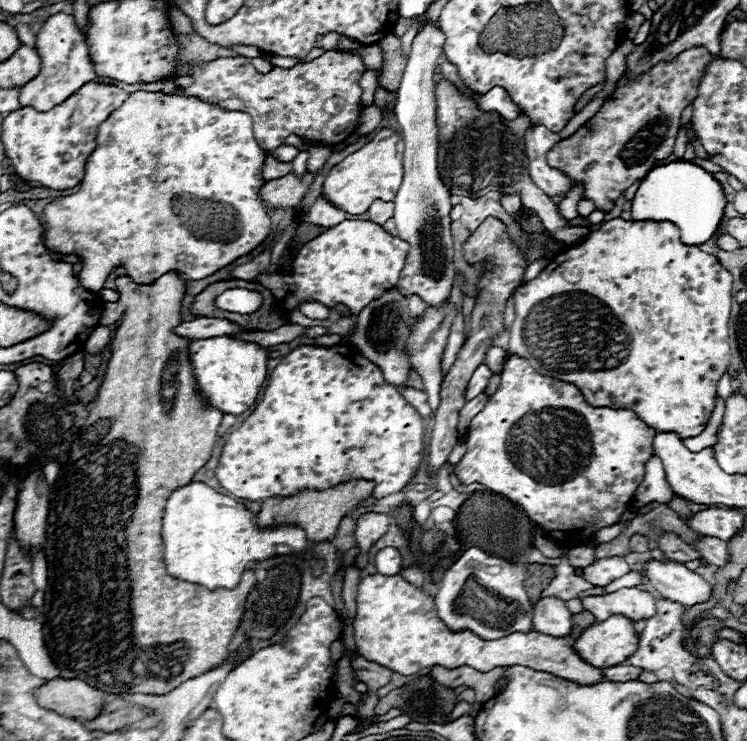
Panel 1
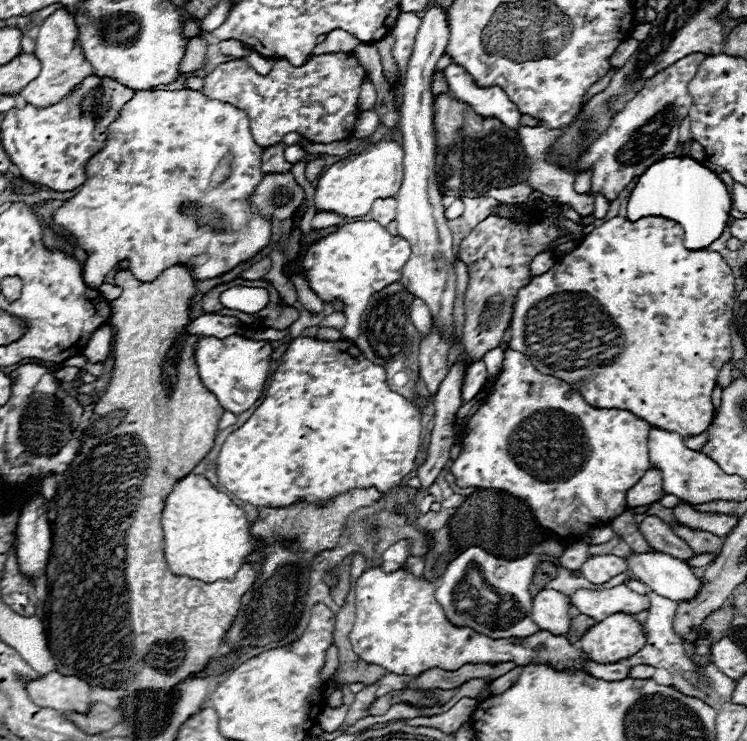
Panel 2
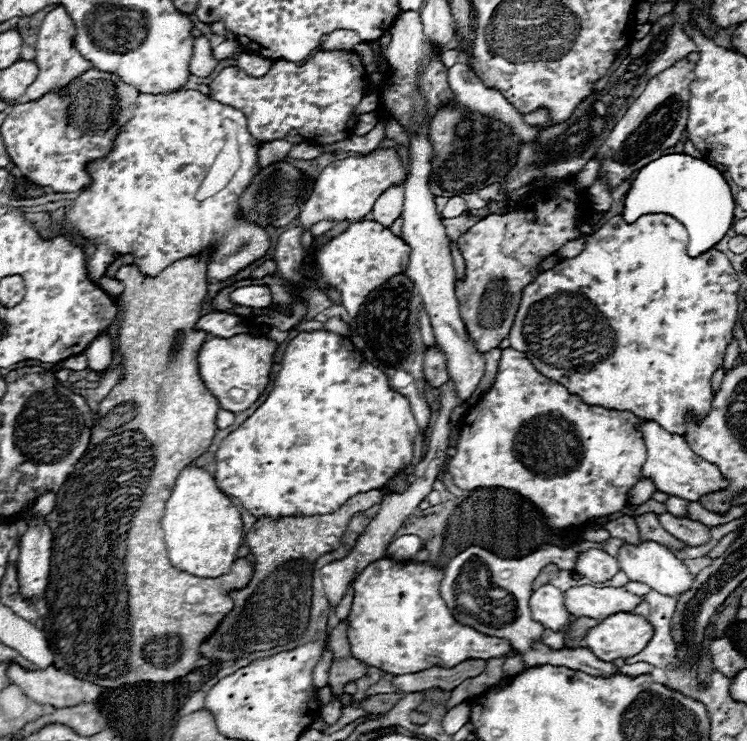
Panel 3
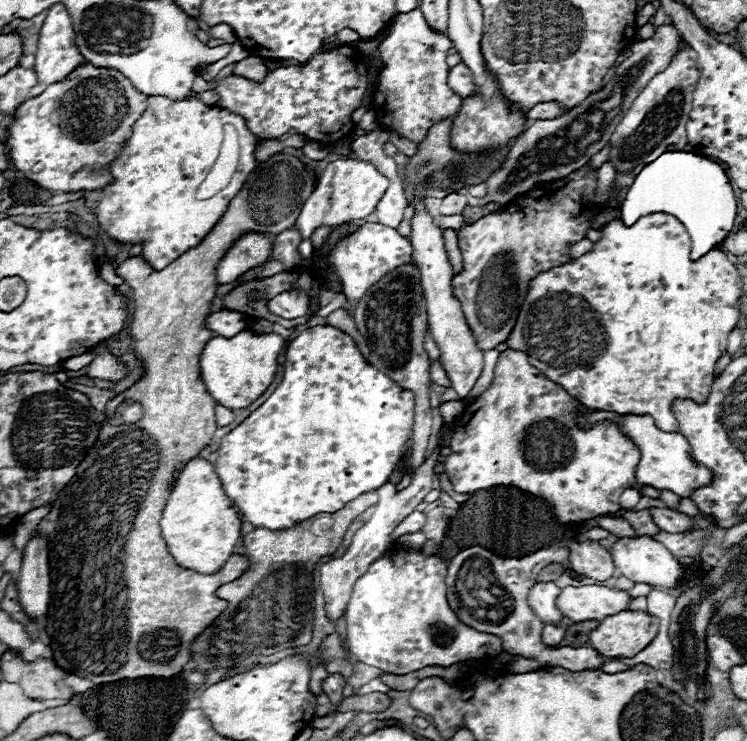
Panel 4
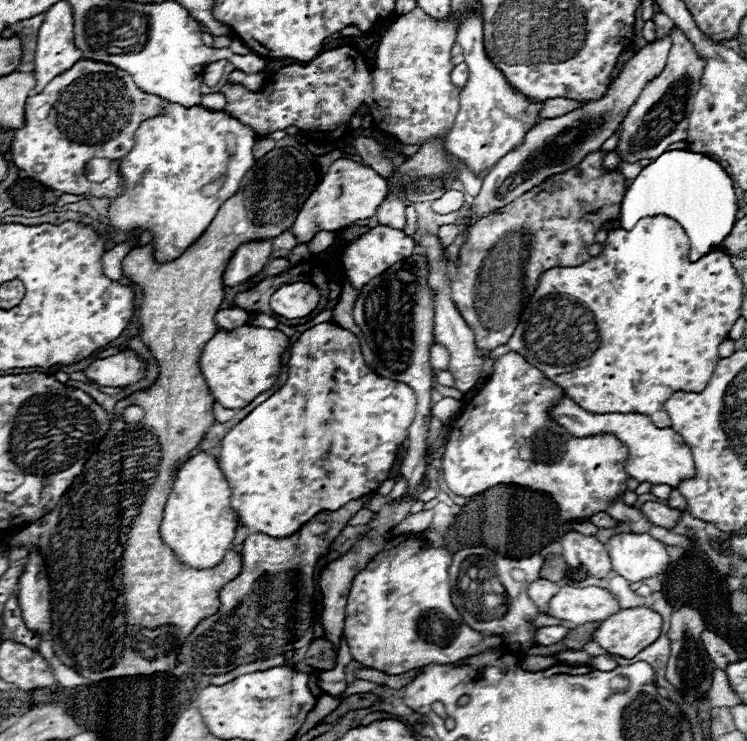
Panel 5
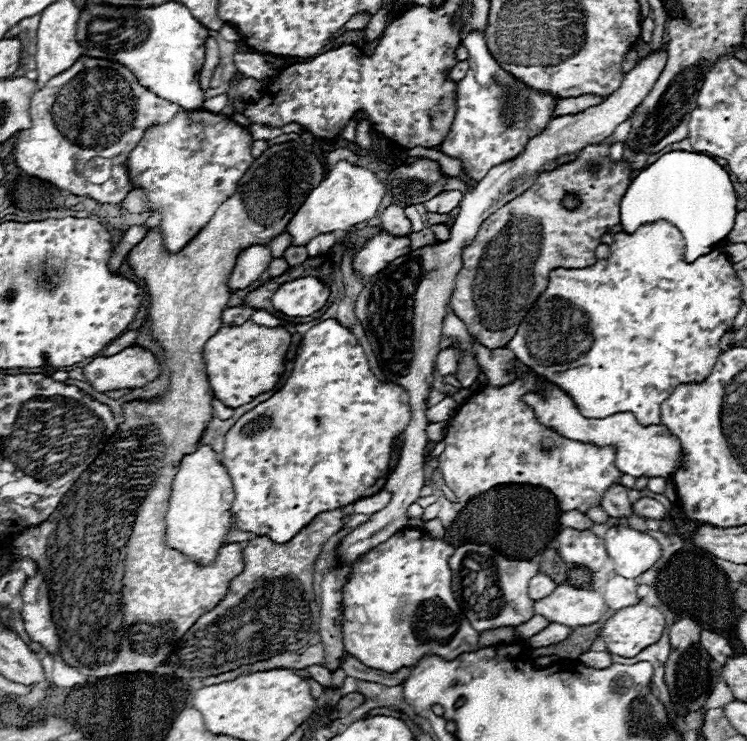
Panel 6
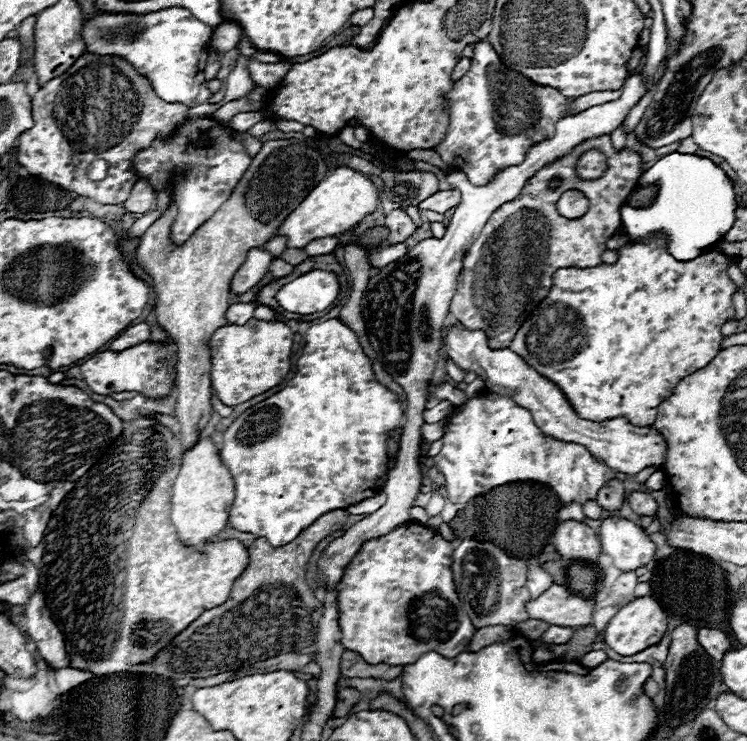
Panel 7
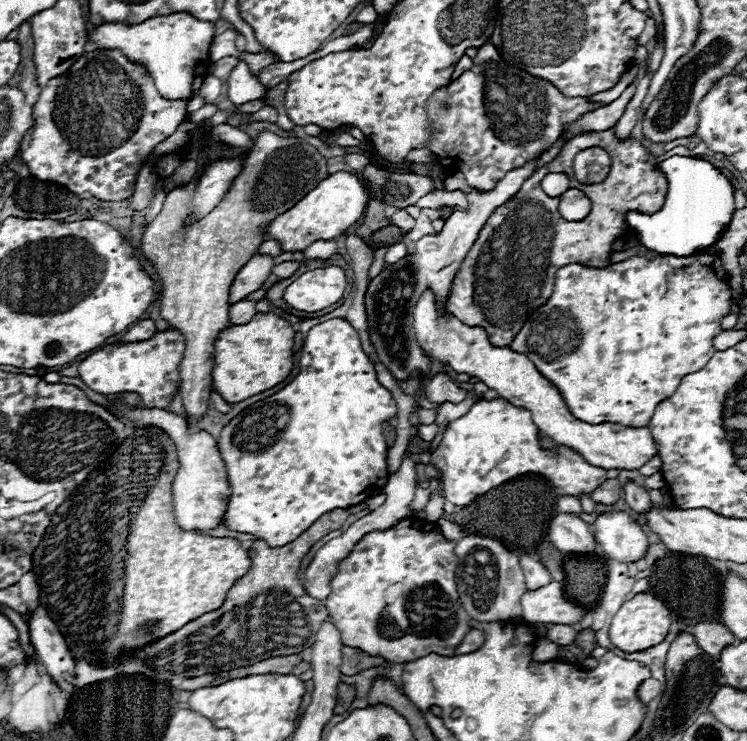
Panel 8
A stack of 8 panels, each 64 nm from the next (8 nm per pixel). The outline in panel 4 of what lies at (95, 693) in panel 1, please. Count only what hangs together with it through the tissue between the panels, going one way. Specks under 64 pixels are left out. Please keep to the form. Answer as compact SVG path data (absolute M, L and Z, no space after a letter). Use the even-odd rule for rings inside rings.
M14 652L2 656L2 674L6 682L14 682L28 698L36 700L72 700L76 692L64 682L64 670L50 660L26 662Z

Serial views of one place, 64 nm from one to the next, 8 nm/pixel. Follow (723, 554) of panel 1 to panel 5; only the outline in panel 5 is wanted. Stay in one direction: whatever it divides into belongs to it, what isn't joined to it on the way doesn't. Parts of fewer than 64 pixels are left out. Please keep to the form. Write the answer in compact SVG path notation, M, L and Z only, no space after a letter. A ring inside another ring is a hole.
M646 502L640 506L642 514L646 514L650 518L652 524L656 526L662 526L666 530L674 528L678 524L678 520L682 518L680 510L674 510L674 508L668 508L664 504L658 504L658 502Z

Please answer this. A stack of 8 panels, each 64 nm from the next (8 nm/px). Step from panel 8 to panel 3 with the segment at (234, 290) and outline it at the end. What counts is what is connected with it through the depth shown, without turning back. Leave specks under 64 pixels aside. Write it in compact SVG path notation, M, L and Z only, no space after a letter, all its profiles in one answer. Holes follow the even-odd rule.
M178 90L172 94L142 94L134 102L132 118L122 126L116 136L110 154L100 160L88 164L88 174L92 176L92 184L84 188L84 192L74 200L70 210L66 212L66 222L88 242L96 244L94 256L88 260L88 276L98 282L108 266L116 260L118 254L134 254L134 264L144 276L158 276L168 264L196 256L202 252L210 252L210 260L206 266L206 276L210 280L226 280L234 276L238 270L256 262L270 248L268 230L242 220L238 214L238 200L242 192L252 184L258 174L258 140L246 128L246 116L232 108L224 106L198 90ZM232 120L238 126L238 146L240 146L240 168L236 170L230 184L218 194L210 196L204 202L196 200L196 192L206 178L210 164L214 164L218 152L226 142L224 122Z

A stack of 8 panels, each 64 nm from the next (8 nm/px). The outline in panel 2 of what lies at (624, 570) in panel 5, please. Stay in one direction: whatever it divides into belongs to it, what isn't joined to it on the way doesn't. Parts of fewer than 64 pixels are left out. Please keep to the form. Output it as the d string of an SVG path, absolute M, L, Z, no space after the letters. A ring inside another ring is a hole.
M632 552L628 556L628 570L632 578L650 586L656 594L676 602L694 600L702 590L702 580L684 560L670 558L662 552Z

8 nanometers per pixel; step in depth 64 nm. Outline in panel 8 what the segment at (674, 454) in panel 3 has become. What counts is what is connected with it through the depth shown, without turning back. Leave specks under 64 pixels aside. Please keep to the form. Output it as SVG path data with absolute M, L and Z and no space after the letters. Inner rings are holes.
M426 290L426 294L416 304L414 330L416 330L418 344L426 346L432 358L446 362L456 372L464 372L468 376L478 378L490 390L496 390L502 398L506 398L514 406L522 406L530 410L532 420L538 426L540 434L550 436L556 444L564 444L578 450L590 464L600 466L600 468L638 470L648 460L658 456L654 436L646 426L632 428L632 426L614 424L614 422L588 424L588 422L578 420L568 410L558 388L550 380L546 380L524 354L518 354L510 350L508 346L504 348L492 346L486 330L482 330L480 326L466 326L452 314L438 314L434 294L430 290Z

